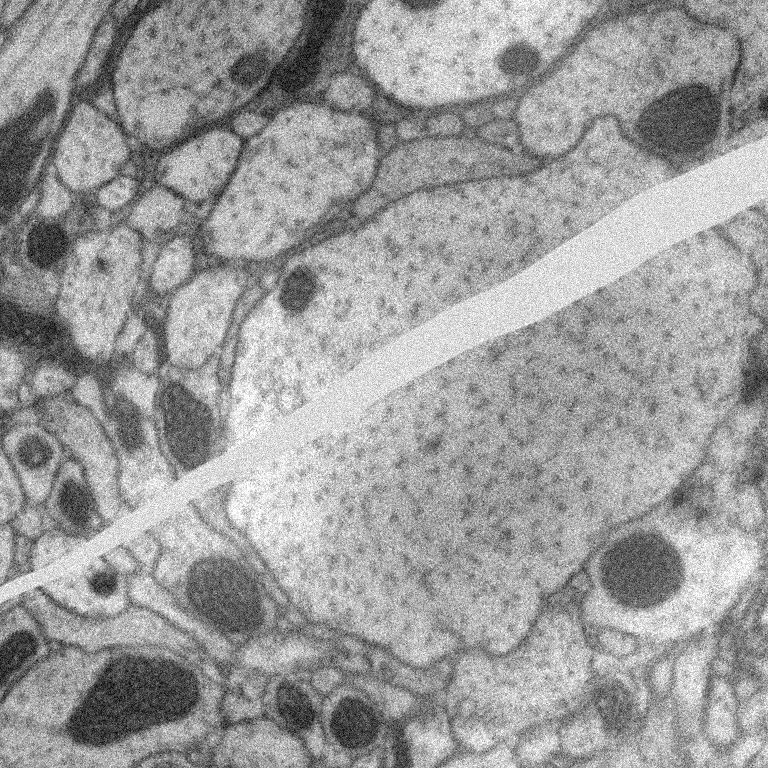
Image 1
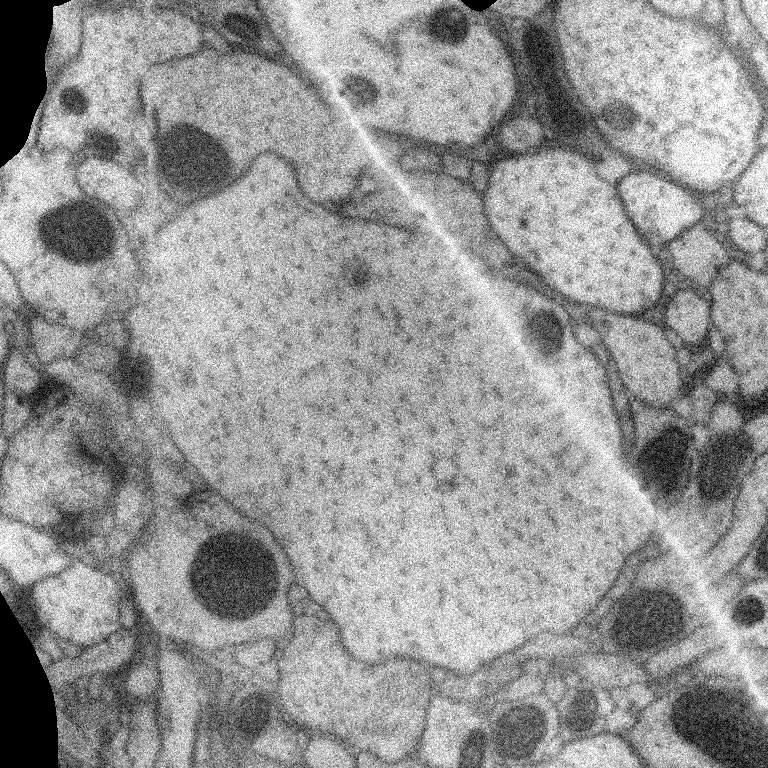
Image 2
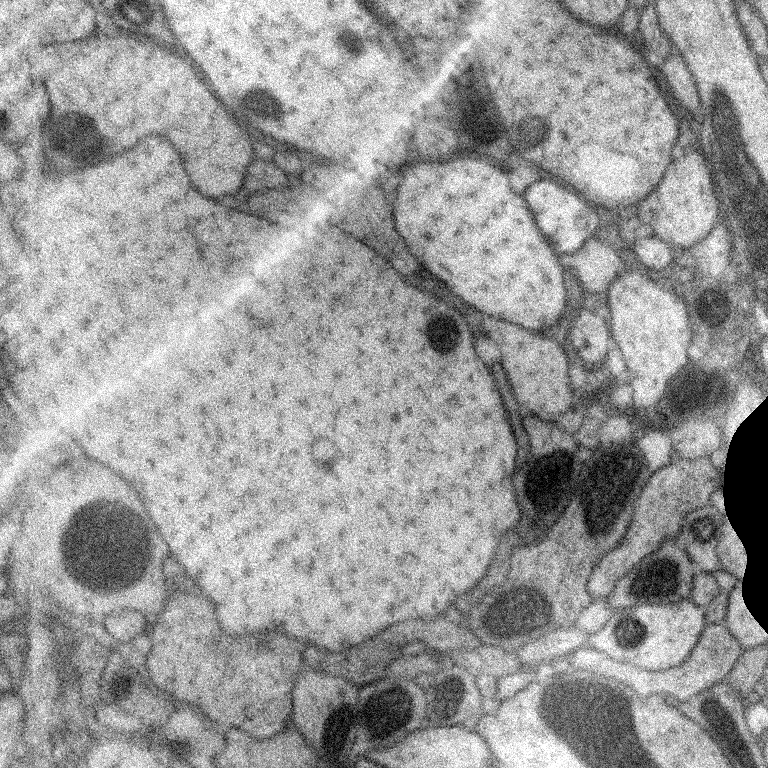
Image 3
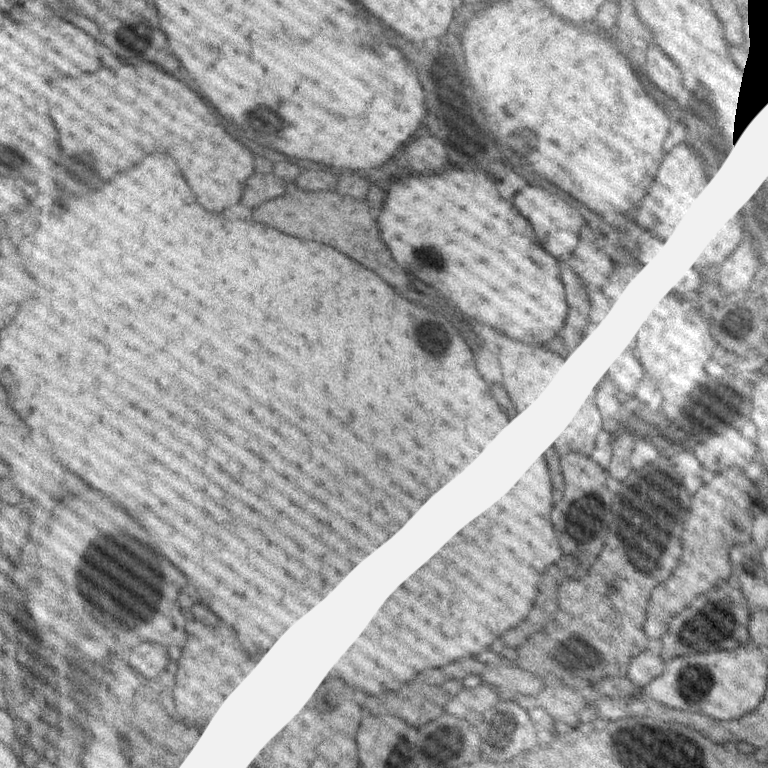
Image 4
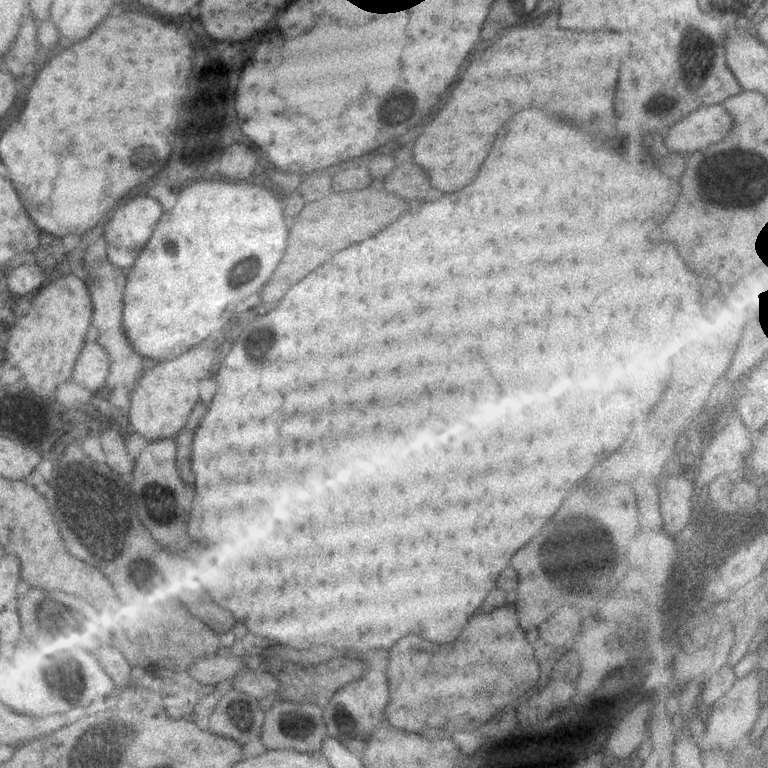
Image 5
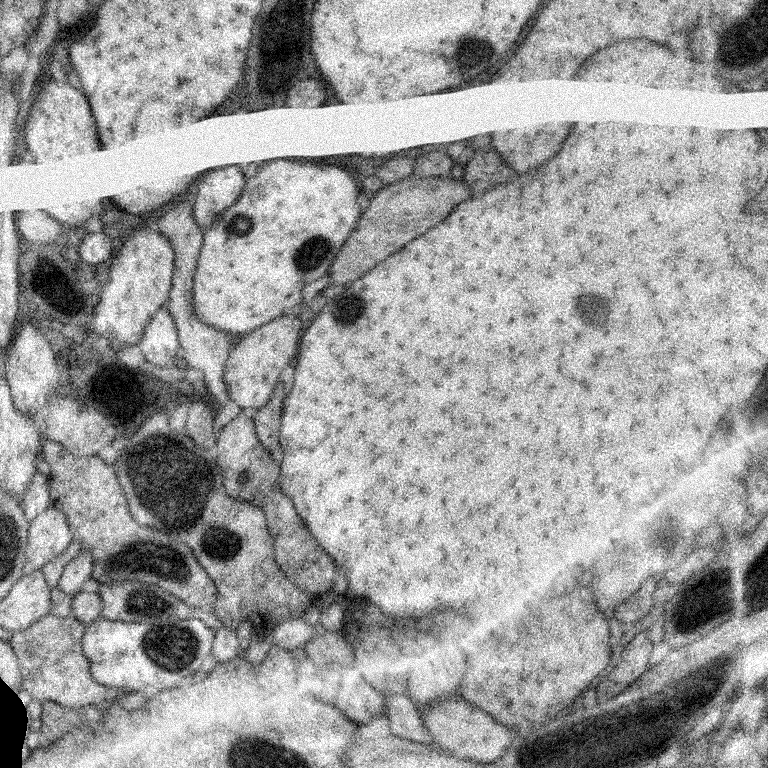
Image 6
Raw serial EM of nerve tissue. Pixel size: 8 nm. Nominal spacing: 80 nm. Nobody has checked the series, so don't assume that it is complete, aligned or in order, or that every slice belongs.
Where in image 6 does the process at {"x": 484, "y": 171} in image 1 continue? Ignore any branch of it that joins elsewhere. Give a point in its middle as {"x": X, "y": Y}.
{"x": 404, "y": 209}

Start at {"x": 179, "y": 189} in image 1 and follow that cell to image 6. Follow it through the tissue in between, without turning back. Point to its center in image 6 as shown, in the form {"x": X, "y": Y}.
{"x": 214, "y": 193}

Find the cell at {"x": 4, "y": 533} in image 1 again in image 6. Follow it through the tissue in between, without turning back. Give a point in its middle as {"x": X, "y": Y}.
{"x": 26, "y": 601}

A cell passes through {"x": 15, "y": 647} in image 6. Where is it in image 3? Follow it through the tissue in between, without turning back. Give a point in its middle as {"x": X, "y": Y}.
{"x": 719, "y": 652}

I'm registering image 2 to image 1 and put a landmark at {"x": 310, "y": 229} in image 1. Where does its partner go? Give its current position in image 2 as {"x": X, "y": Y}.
{"x": 541, "y": 280}

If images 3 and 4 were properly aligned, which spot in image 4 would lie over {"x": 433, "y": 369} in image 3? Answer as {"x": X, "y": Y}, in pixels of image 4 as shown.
{"x": 431, "y": 381}

